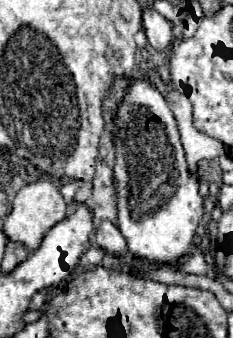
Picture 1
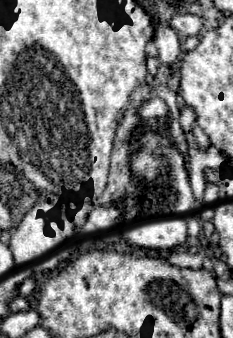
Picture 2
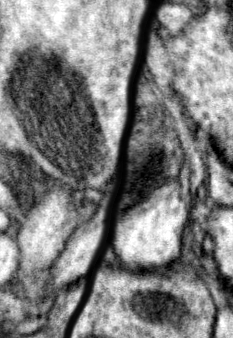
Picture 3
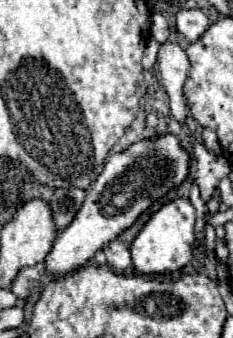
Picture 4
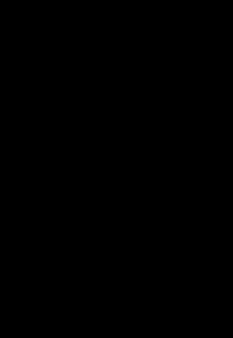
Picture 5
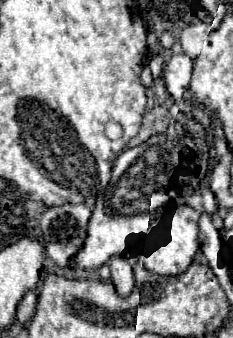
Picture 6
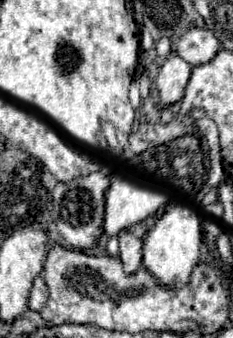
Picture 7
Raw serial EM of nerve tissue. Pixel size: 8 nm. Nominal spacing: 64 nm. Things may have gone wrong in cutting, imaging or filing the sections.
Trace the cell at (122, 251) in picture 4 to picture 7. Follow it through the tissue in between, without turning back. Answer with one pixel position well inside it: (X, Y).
(131, 252)

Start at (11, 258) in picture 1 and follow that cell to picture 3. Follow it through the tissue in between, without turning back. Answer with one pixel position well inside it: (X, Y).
(37, 284)

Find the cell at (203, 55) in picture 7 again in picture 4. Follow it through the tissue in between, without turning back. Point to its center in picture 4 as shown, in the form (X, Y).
(191, 25)

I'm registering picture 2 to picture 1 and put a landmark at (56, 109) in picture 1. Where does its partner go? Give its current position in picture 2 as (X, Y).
(62, 123)

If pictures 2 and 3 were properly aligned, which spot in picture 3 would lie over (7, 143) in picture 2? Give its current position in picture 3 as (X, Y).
(13, 126)

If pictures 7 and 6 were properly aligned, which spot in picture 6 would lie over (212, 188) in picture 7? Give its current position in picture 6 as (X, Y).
(225, 169)

